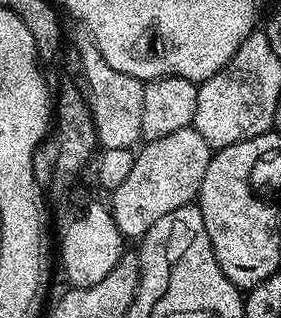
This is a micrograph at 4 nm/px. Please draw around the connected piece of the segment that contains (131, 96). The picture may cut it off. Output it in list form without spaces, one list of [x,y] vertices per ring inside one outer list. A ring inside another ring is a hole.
[[[83,30],[77,32],[76,52],[80,55],[80,64],[84,67],[84,80],[88,83],[86,97],[92,108],[99,147],[110,150],[135,149],[142,140],[140,131],[144,84],[130,74],[122,74],[122,70],[114,70],[114,66],[110,66],[110,62],[102,58],[102,50],[98,50],[91,34]]]

